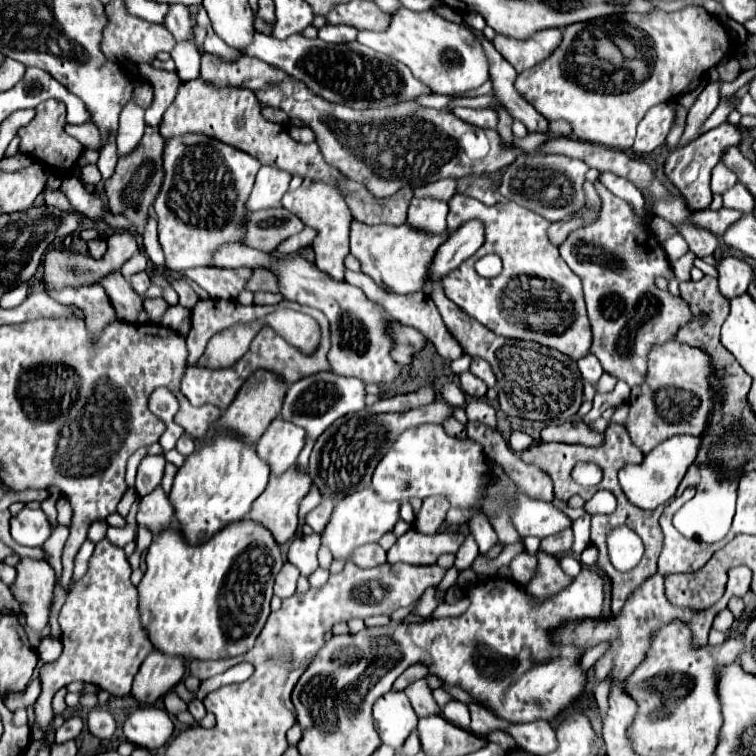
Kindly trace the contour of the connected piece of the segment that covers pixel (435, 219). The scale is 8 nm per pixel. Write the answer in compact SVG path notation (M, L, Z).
M414 197L408 209L408 223L426 231L444 231L448 201L436 197Z

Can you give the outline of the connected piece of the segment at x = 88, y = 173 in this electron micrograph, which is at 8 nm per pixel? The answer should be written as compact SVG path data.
M84 165L84 167L80 169L80 179L82 179L84 183L96 185L96 183L100 181L100 171L98 171L98 167L96 167L96 165Z

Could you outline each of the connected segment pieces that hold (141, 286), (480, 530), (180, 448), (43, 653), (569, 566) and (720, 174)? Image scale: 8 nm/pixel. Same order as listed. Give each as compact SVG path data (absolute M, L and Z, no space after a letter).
M136 273L130 277L130 285L134 291L138 291L138 295L144 295L144 291L150 287L150 277L146 273Z
M474 513L472 515L472 519L468 521L468 529L470 529L472 537L476 539L476 543L480 547L480 555L486 555L498 543L496 531L492 529L488 517L484 517L480 513Z
M184 433L184 435L178 439L178 443L176 443L176 451L182 453L184 457L188 457L188 455L194 451L194 441L192 441L192 437L190 437L188 433Z
M45 637L37 650L39 659L43 660L45 663L50 663L56 661L62 652L62 642L61 638L52 639L51 637Z
M562 555L560 557L560 567L570 577L576 577L582 571L582 563L574 555Z
M718 163L712 171L712 193L714 195L722 195L726 189L734 187L738 183L736 175L732 175L732 171L728 171L728 167L724 167L722 163Z

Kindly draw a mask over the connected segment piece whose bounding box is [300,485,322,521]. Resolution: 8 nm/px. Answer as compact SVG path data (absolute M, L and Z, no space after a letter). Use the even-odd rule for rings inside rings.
M312 485L312 491L302 499L302 503L300 503L300 521L304 521L304 517L314 509L314 507L318 507L318 503L320 503L322 499L320 499L320 491L316 491L316 485Z

